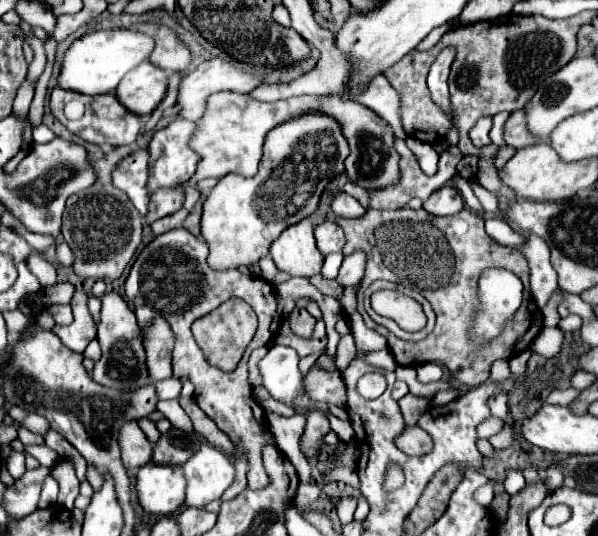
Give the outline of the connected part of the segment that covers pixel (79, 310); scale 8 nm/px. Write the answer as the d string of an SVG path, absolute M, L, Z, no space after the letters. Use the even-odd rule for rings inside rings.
M77 290L73 294L71 308L73 308L75 320L69 326L55 326L53 334L57 334L59 340L73 352L83 352L87 344L95 338L95 320L87 310L85 290Z

